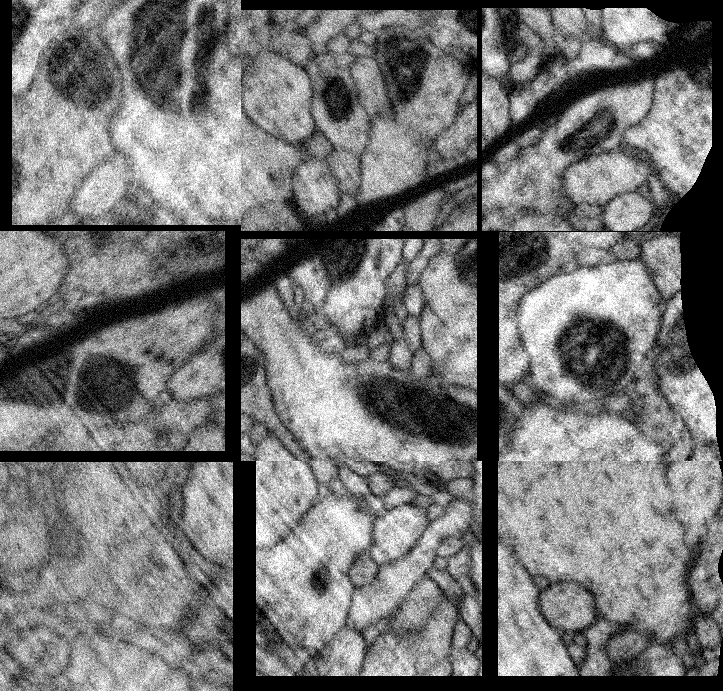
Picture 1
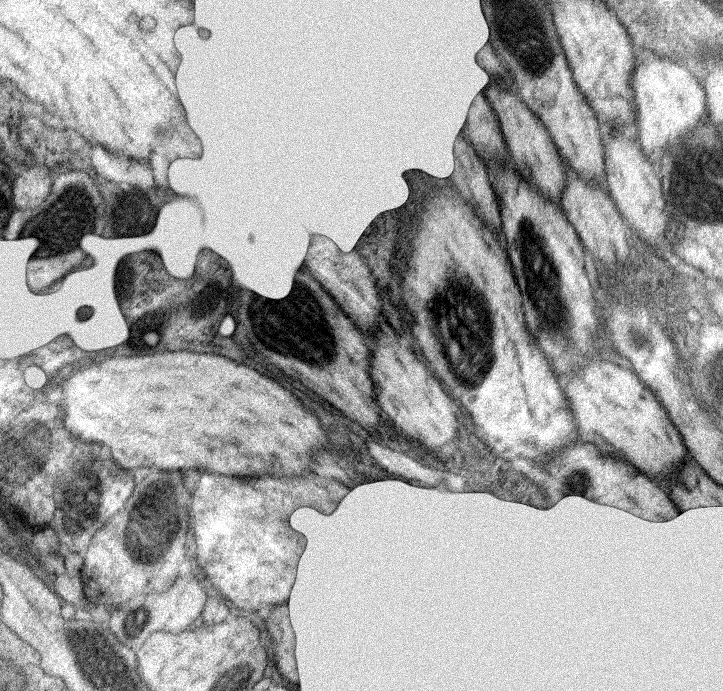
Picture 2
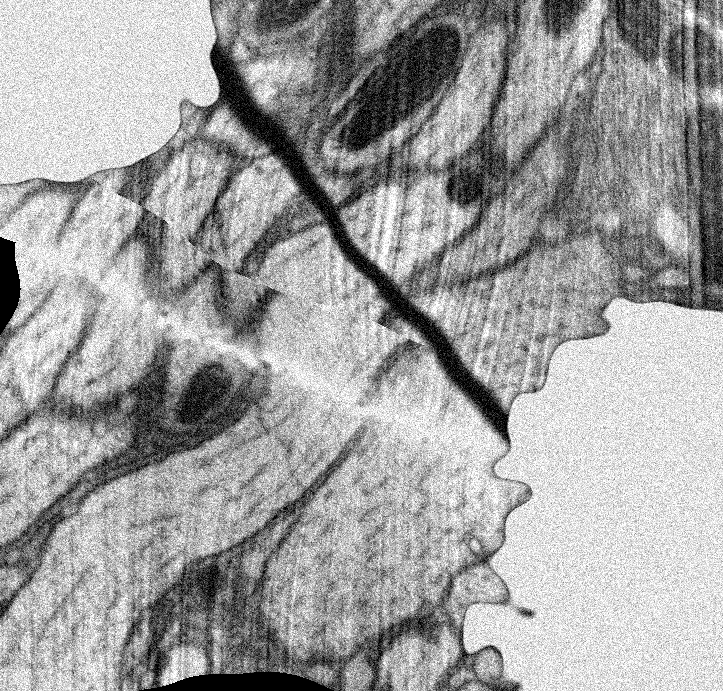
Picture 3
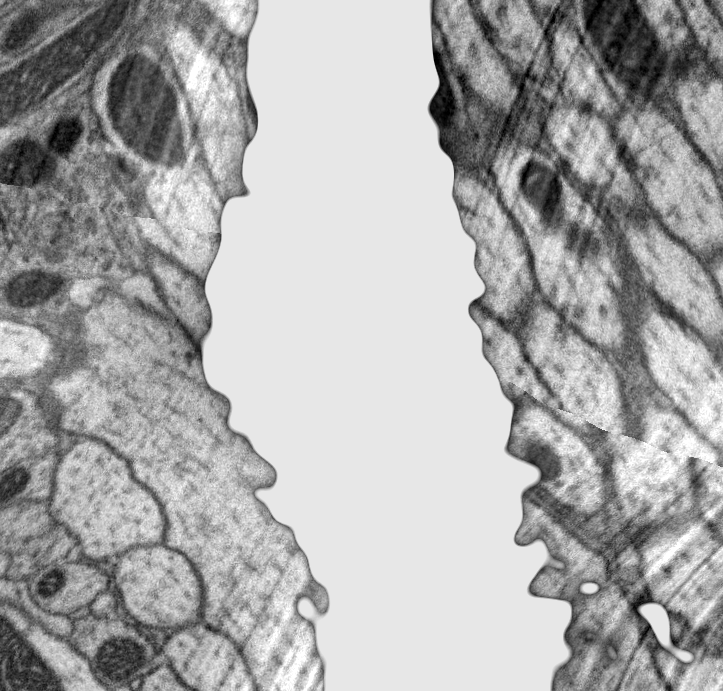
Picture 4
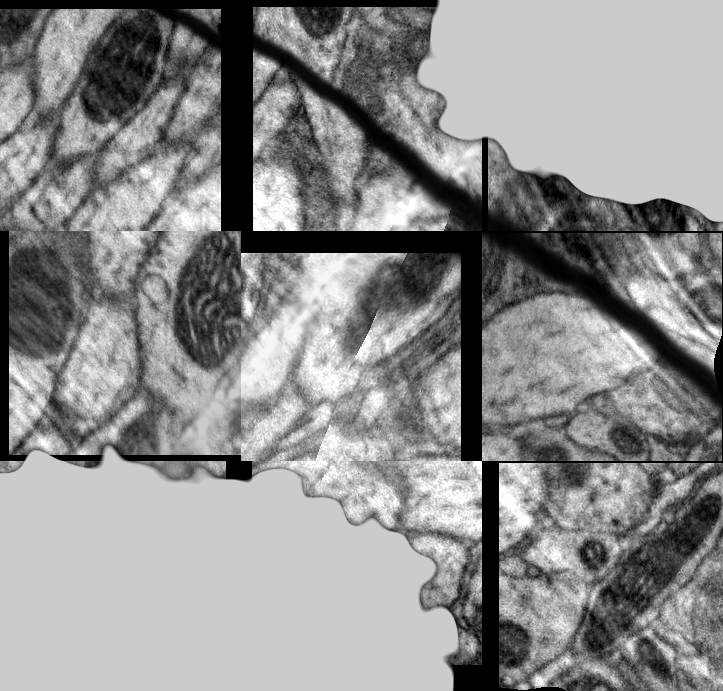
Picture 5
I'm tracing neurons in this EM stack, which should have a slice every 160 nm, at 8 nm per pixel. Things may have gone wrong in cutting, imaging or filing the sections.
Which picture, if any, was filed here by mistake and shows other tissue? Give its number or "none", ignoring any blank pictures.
1

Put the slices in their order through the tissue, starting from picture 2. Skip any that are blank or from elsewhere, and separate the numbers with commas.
2, 5, 4, 3

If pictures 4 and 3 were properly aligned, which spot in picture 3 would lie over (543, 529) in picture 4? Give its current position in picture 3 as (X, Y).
(161, 483)

